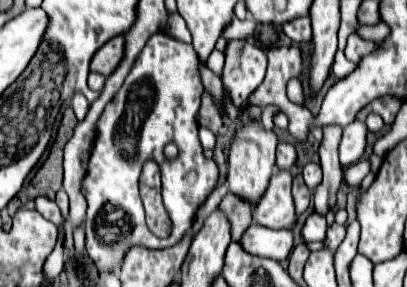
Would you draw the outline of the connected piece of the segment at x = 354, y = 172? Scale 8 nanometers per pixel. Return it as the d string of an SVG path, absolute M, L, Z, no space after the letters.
M361 159L361 161L357 161L355 165L351 165L343 171L343 179L349 187L357 187L357 185L361 185L361 181L367 173L369 173L369 161Z

